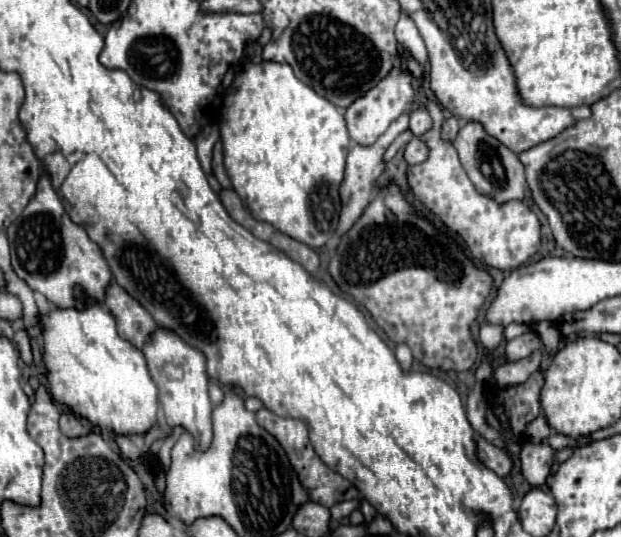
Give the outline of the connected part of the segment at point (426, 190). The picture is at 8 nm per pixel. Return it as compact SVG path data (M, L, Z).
M423 89L419 91L421 91L427 111L431 113L433 127L425 135L421 135L421 139L429 147L427 161L413 165L407 171L407 181L415 197L421 199L423 205L429 207L435 215L439 215L439 219L449 229L457 231L467 241L471 253L479 257L483 263L487 263L489 267L495 267L501 271L511 271L511 269L521 267L523 263L527 263L531 255L537 253L541 245L541 231L539 231L537 215L523 201L511 201L511 205L501 207L489 197L475 193L475 187L471 185L463 165L459 163L455 147L439 137L439 131L445 119L441 113L441 107L435 101L425 99Z

